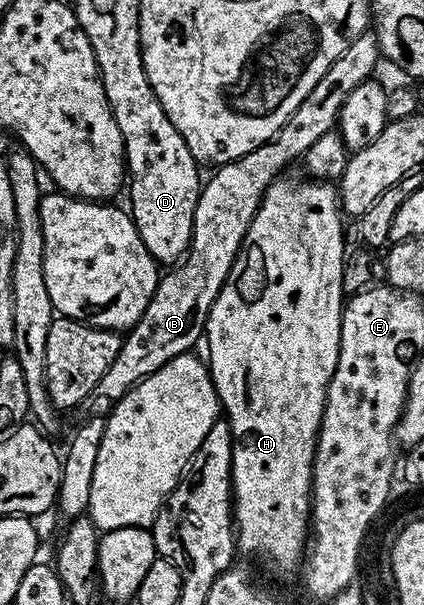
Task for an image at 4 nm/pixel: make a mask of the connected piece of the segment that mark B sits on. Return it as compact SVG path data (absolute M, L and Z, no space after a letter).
M367 30L350 43L348 50L344 50L344 54L340 54L340 58L336 58L336 62L332 62L328 74L324 74L324 78L320 78L320 82L316 82L316 86L312 86L312 94L308 94L308 98L304 98L304 102L300 102L300 106L296 106L296 110L290 115L288 122L284 122L284 126L273 140L261 144L259 148L244 154L238 160L229 160L228 163L213 169L214 177L207 184L205 181L198 193L196 214L194 215L194 233L184 259L177 266L171 267L167 271L171 271L167 276L165 273L159 279L158 289L152 294L144 314L136 321L134 327L125 333L122 349L116 354L110 369L100 378L96 389L97 395L102 395L104 399L110 400L109 402L117 402L124 393L129 392L148 374L160 370L160 366L164 366L172 358L187 355L193 349L190 347L197 340L199 343L203 339L208 314L228 278L228 270L232 270L232 262L236 258L236 254L242 248L244 234L248 230L252 218L262 206L262 195L271 184L281 177L278 175L281 174L285 164L292 163L297 156L298 159L305 157L307 150L314 143L320 138L324 138L324 134L331 132L338 123L338 111L342 109L346 95L375 75L374 67L377 66L378 60L380 61L378 38L373 31Z

